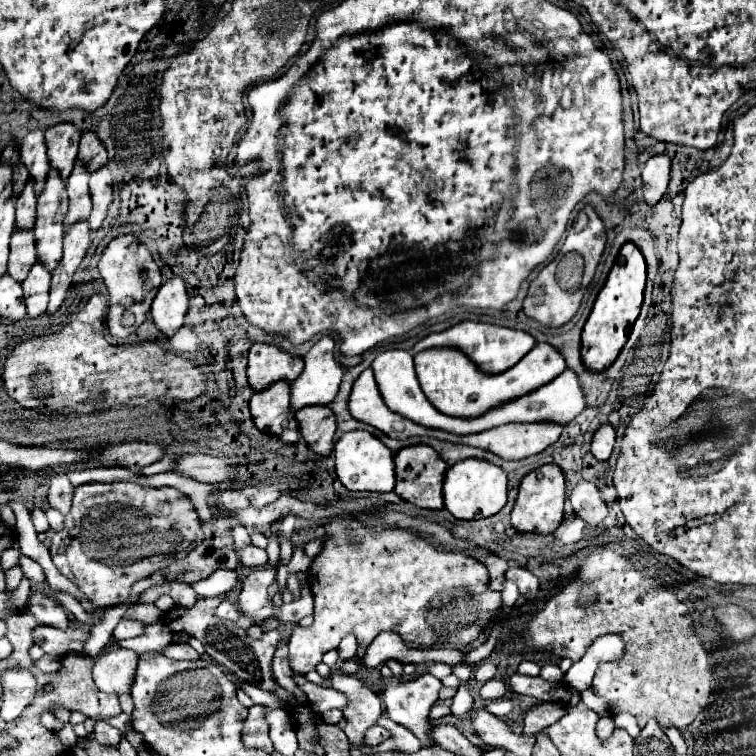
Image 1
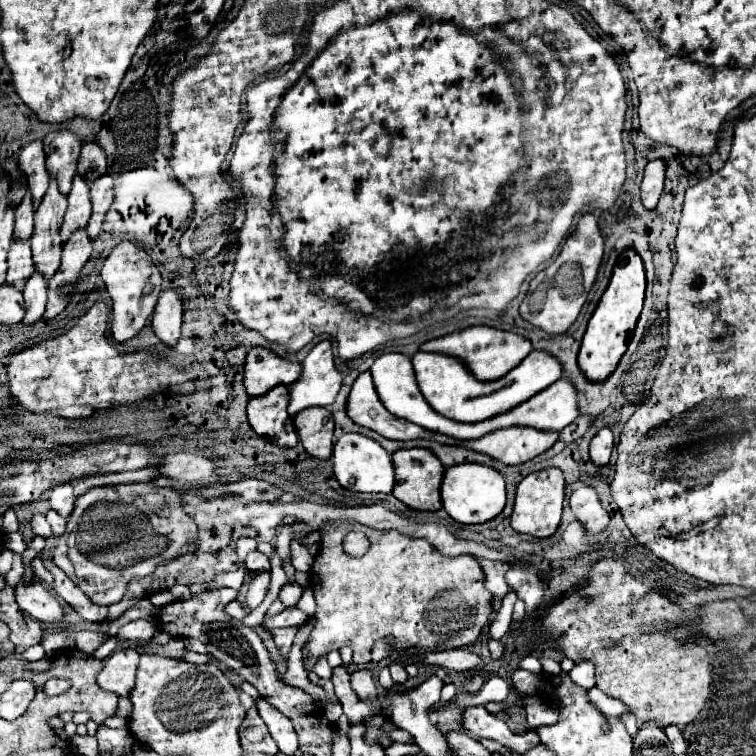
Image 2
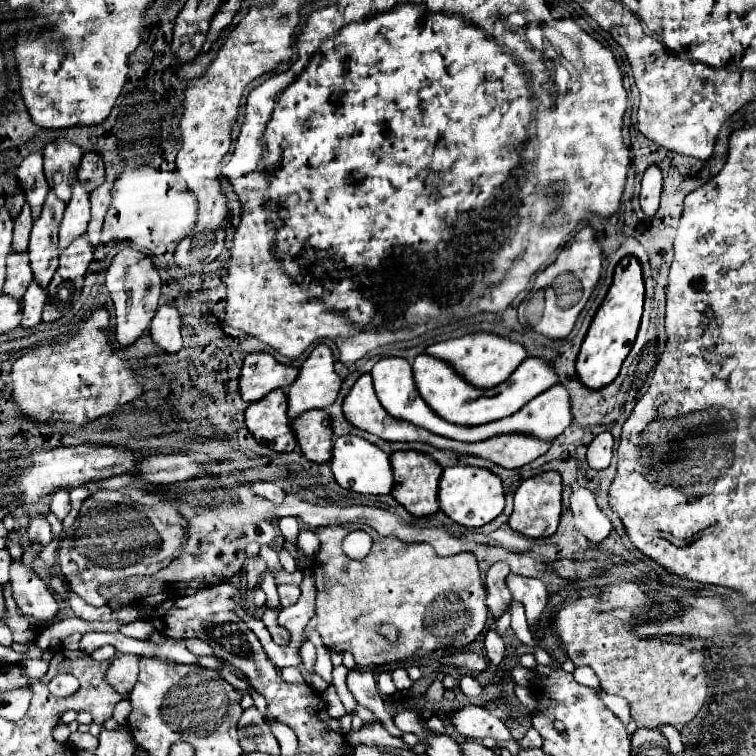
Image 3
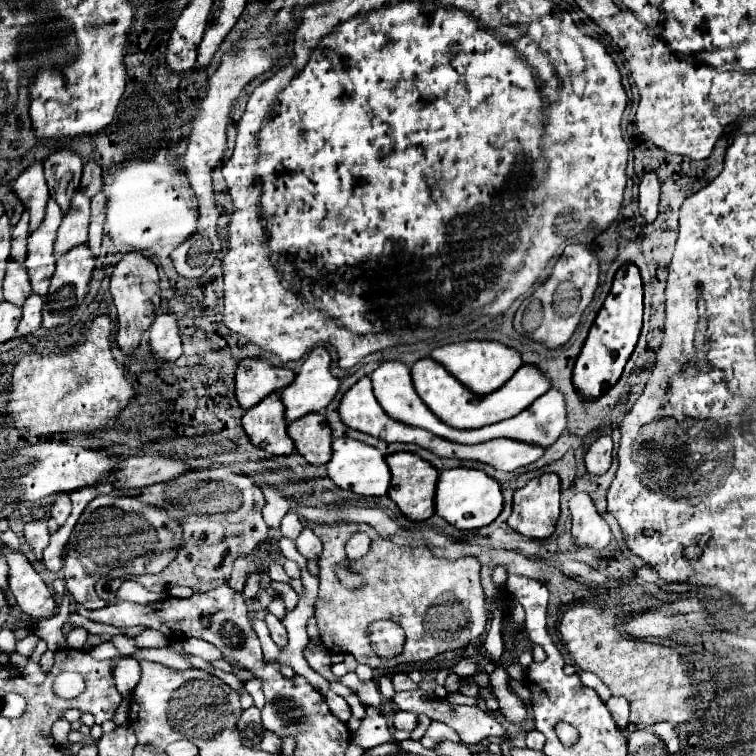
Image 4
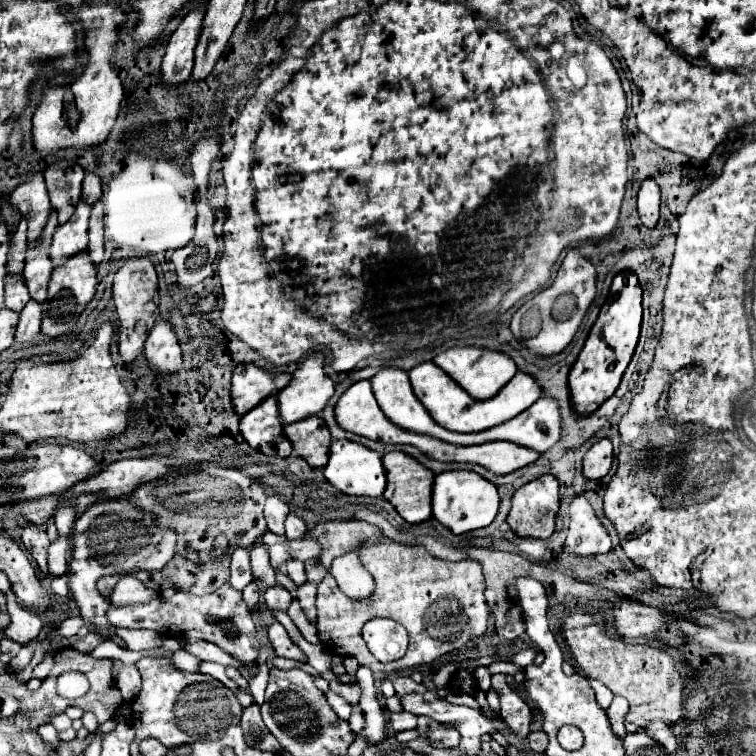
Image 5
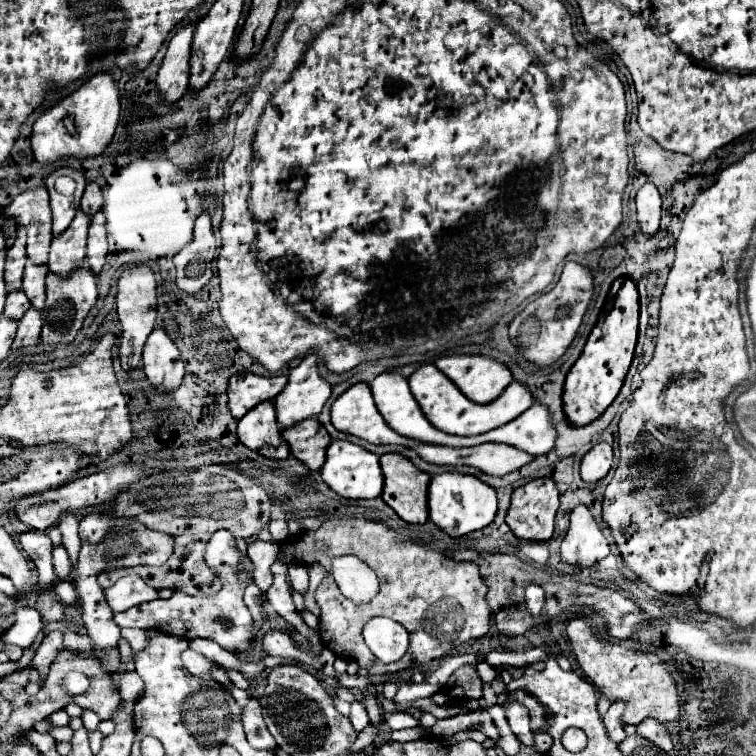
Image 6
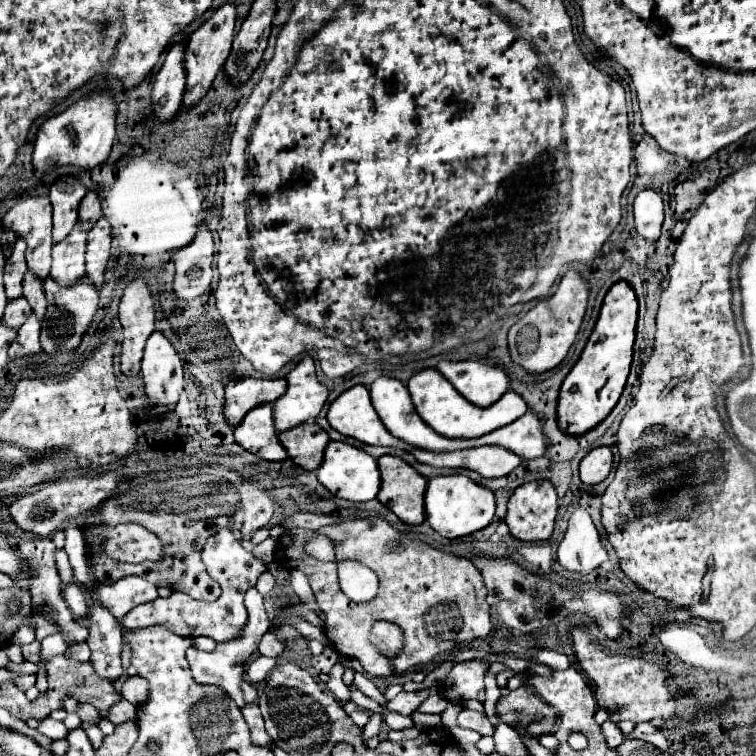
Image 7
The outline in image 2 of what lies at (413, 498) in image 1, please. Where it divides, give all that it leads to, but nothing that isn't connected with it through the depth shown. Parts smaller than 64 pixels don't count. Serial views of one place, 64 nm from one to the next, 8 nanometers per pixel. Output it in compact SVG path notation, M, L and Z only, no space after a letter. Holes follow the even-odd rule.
M410 448L410 450L398 450L394 452L394 472L396 472L396 484L394 484L394 496L402 500L406 506L414 510L440 510L440 482L444 476L442 462L426 448Z

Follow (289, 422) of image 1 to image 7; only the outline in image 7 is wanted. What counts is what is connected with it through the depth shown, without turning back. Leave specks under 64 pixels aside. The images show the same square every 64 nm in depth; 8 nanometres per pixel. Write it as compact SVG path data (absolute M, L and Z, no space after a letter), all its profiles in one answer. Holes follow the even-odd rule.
M270 404L252 408L234 430L236 442L264 460L286 460L288 454L278 440Z

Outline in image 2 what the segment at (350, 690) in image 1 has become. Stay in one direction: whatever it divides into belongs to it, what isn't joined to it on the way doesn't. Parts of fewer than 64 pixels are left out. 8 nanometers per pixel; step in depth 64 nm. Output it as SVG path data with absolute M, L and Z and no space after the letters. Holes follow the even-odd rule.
M338 666L334 668L334 674L332 674L332 682L334 682L334 692L344 708L344 714L348 716L350 720L350 726L354 724L366 724L366 718L370 716L376 716L378 714L378 708L374 706L372 700L362 700L352 684L350 684L350 672L344 668L344 666Z

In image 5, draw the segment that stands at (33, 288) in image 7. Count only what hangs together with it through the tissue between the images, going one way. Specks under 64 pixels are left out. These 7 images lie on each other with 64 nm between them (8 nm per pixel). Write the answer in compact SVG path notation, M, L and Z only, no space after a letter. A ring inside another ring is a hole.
M54 210L48 216L48 224L42 230L40 240L36 240L34 246L26 252L26 266L24 266L24 280L30 290L32 300L44 302L46 300L46 288L50 282L50 272L54 270L50 260L50 240L58 228L58 214Z

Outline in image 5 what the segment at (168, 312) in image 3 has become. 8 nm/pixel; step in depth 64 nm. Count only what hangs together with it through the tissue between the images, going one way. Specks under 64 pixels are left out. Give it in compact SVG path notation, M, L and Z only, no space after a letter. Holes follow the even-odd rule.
M158 318L154 328L148 334L144 354L148 364L158 374L172 374L178 372L182 366L182 350L178 344L178 338L174 334L174 328L168 320Z

